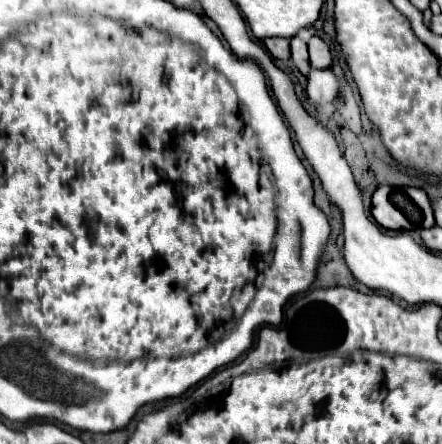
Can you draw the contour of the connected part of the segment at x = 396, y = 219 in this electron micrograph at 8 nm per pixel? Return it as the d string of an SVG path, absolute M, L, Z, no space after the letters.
M385 185L385 187L379 187L375 193L373 193L373 207L371 207L371 213L375 217L375 221L385 227L385 229L393 229L393 231L401 231L401 229L413 229L411 221L407 219L407 215L391 203L389 195L391 195L391 187Z

